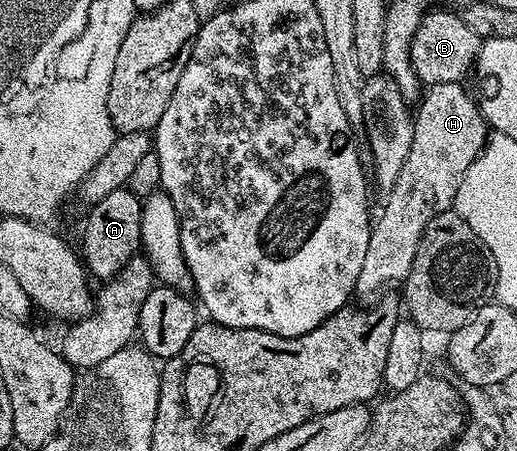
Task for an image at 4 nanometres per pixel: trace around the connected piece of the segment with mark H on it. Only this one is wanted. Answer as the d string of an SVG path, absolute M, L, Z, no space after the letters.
M462 82L431 86L421 95L418 110L416 106L413 111L414 135L408 158L404 160L404 168L400 168L400 176L396 176L396 184L385 195L382 215L379 218L377 215L371 225L368 252L354 285L354 294L366 298L362 300L381 295L389 282L401 283L408 276L428 220L453 207L464 172L468 172L472 160L484 148L488 137L486 120L479 103L474 103L464 87Z

